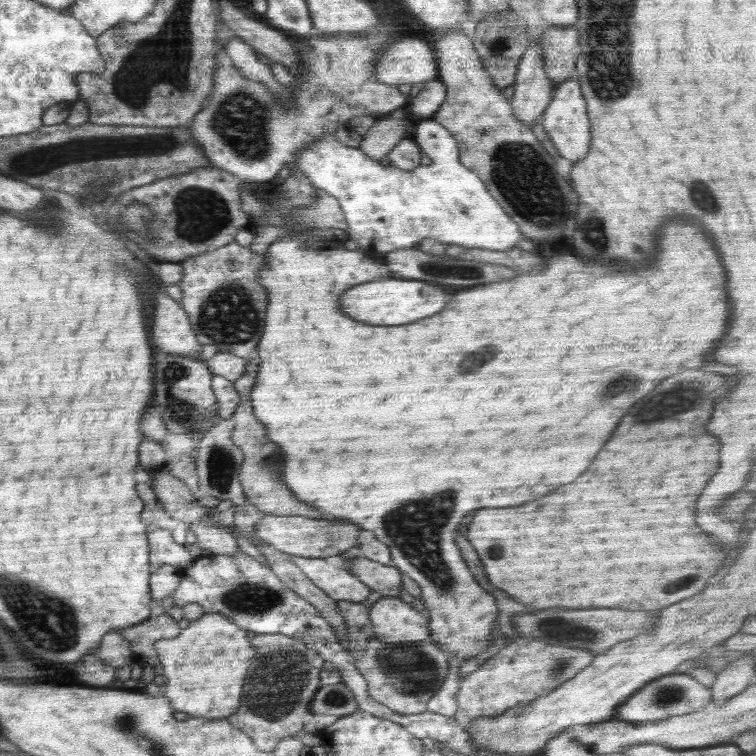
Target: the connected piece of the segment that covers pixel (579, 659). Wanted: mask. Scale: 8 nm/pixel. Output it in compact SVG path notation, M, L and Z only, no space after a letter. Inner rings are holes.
M527 637L513 639L478 670L464 677L455 697L458 709L452 717L468 733L468 728L474 730L472 724L478 718L494 718L522 704L530 707L539 697L546 697L556 691L560 684L587 668L595 656L588 650L559 646L554 642L545 643Z

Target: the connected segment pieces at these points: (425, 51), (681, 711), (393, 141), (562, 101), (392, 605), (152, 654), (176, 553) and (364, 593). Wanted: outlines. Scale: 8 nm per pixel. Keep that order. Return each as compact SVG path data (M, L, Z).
M409 36L386 43L374 65L376 82L391 86L424 84L438 76L438 62L430 41Z
M670 673L658 677L638 690L632 697L618 707L618 720L628 720L632 723L645 723L648 721L661 721L673 716L687 715L696 712L712 701L711 691L702 686L695 678L686 673Z
M411 115L400 120L382 118L366 131L360 142L359 149L372 161L381 162L402 139L407 137L407 124L416 121Z
M576 76L555 86L552 100L546 110L542 112L540 120L546 134L549 134L550 140L555 145L555 155L565 158L573 164L587 156L591 137L590 121L586 102L580 92L580 83L576 81Z
M386 596L369 608L376 640L383 644L422 643L431 640L429 618L399 597Z
M159 610L148 621L117 631L122 632L123 638L129 642L131 652L139 663L156 666L159 660L154 644L158 640L178 636L180 630L180 626L168 613Z
M151 525L147 527L148 544L150 544L150 570L153 573L162 565L175 566L177 571L188 568L194 561L190 551L172 538L171 530L164 530Z
M290 556L314 586L318 586L334 600L348 600L353 603L363 603L371 593L358 577L350 571L328 564L324 558L300 558Z

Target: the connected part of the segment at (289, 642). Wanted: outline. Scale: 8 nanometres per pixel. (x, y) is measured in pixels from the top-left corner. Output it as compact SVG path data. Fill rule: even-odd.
M273 633L254 634L249 640L256 648L256 656L244 680L240 707L226 719L245 732L262 752L272 752L282 738L303 733L304 722L312 714L312 700L321 686L320 672L325 661L296 638Z

